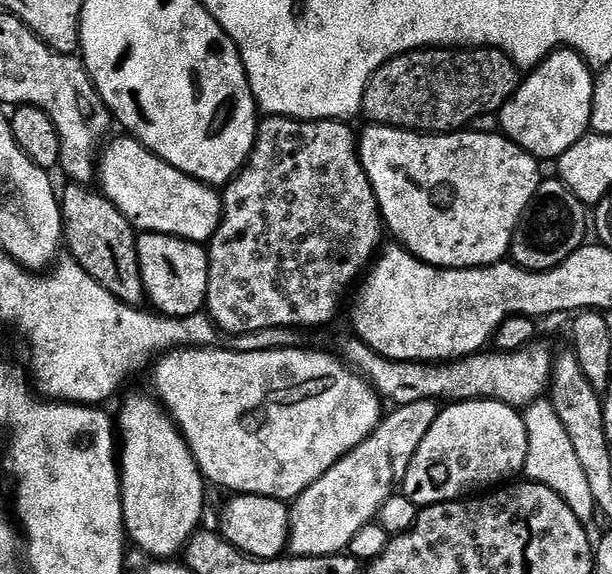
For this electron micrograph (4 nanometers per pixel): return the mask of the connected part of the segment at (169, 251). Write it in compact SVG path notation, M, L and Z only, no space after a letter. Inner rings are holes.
M147 232L138 235L137 240L137 260L135 256L135 264L141 267L141 284L145 287L147 295L153 299L153 304L158 313L163 316L195 316L205 308L205 299L207 298L207 290L209 289L209 269L211 267L211 256L208 251L200 244L194 244L192 240L181 240L178 236L164 236L158 232Z

